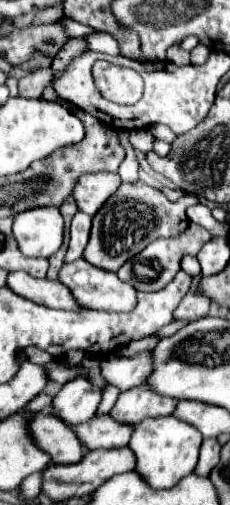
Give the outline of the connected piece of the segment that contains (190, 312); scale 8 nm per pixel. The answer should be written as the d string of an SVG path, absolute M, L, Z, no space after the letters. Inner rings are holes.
M197 274L193 278L189 292L185 294L183 302L175 310L175 320L185 318L185 320L193 322L201 316L207 316L207 296L201 292L201 278L203 278L203 274Z

